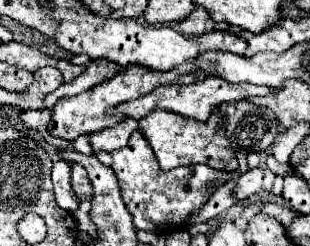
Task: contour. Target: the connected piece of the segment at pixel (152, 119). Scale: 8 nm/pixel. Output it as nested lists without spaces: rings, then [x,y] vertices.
[[[154,109],[144,119],[140,119],[140,131],[144,139],[150,143],[164,171],[176,169],[180,165],[196,165],[196,163],[204,163],[212,169],[232,169],[232,171],[238,169],[236,153],[232,151],[232,147],[228,147],[228,141],[224,139],[222,119],[218,111],[214,111],[208,121],[196,121],[190,117],[176,115],[172,111]]]

